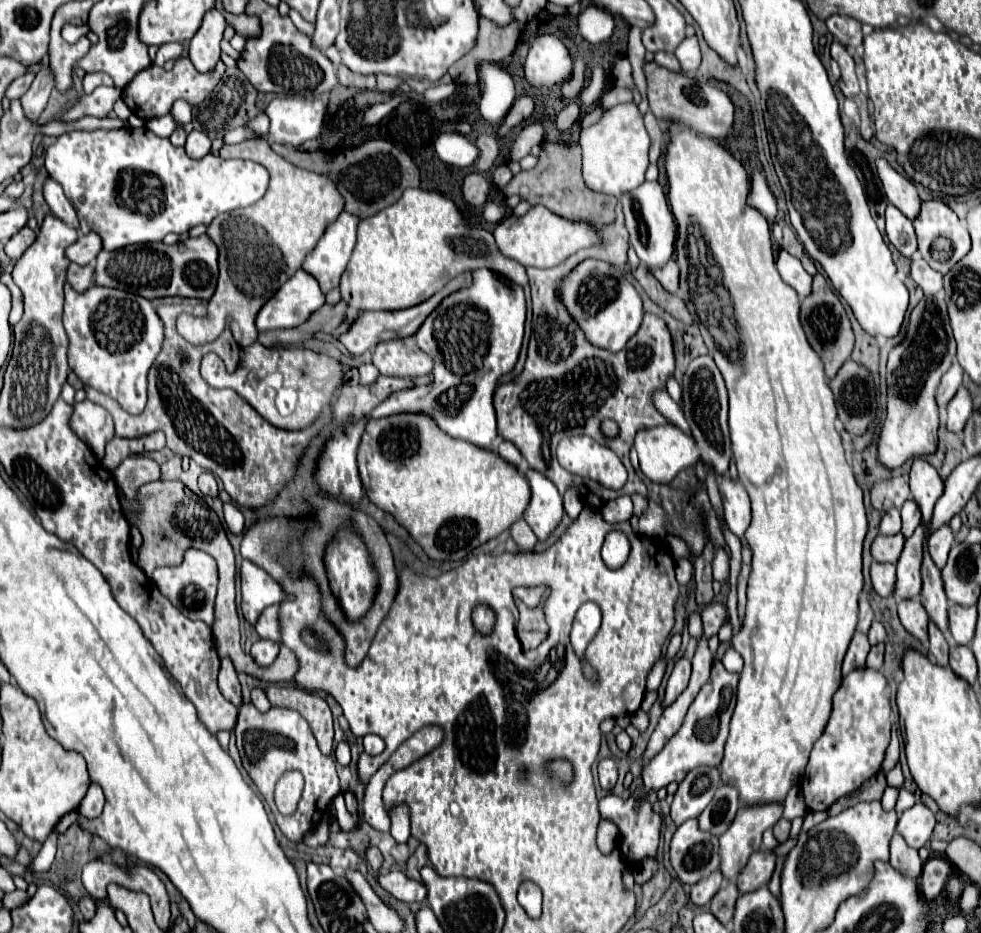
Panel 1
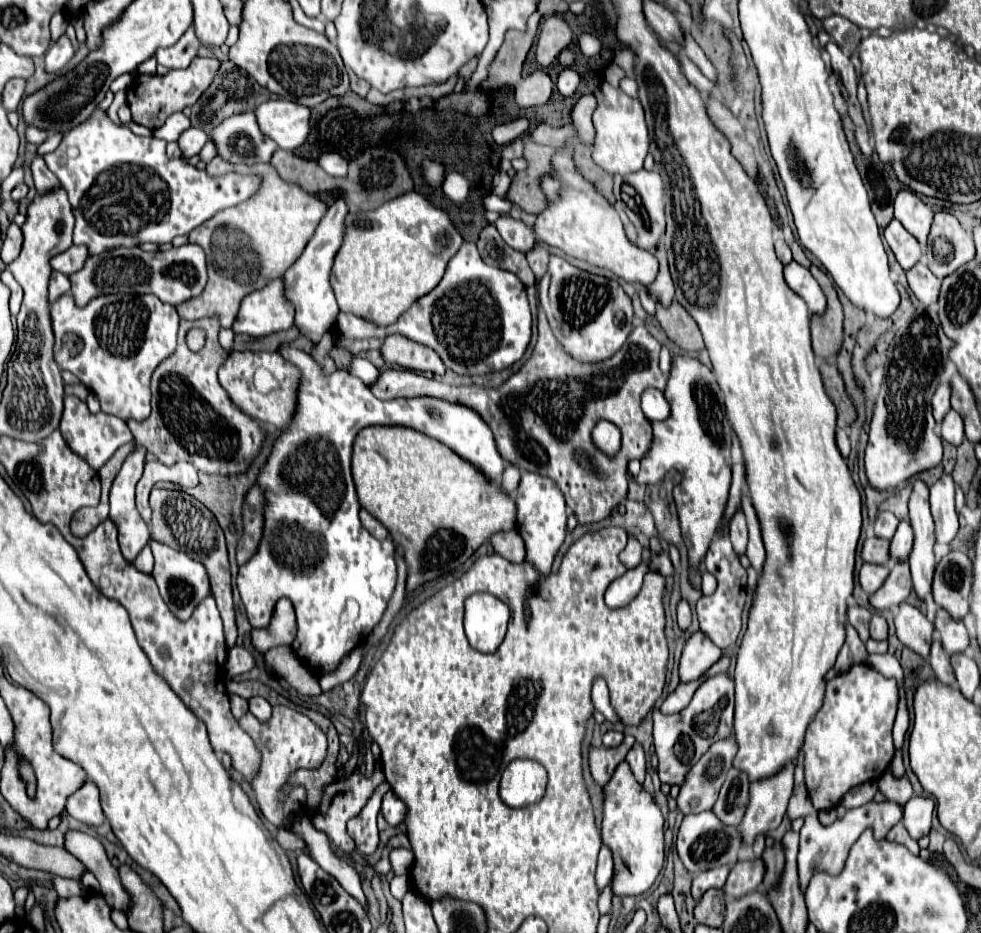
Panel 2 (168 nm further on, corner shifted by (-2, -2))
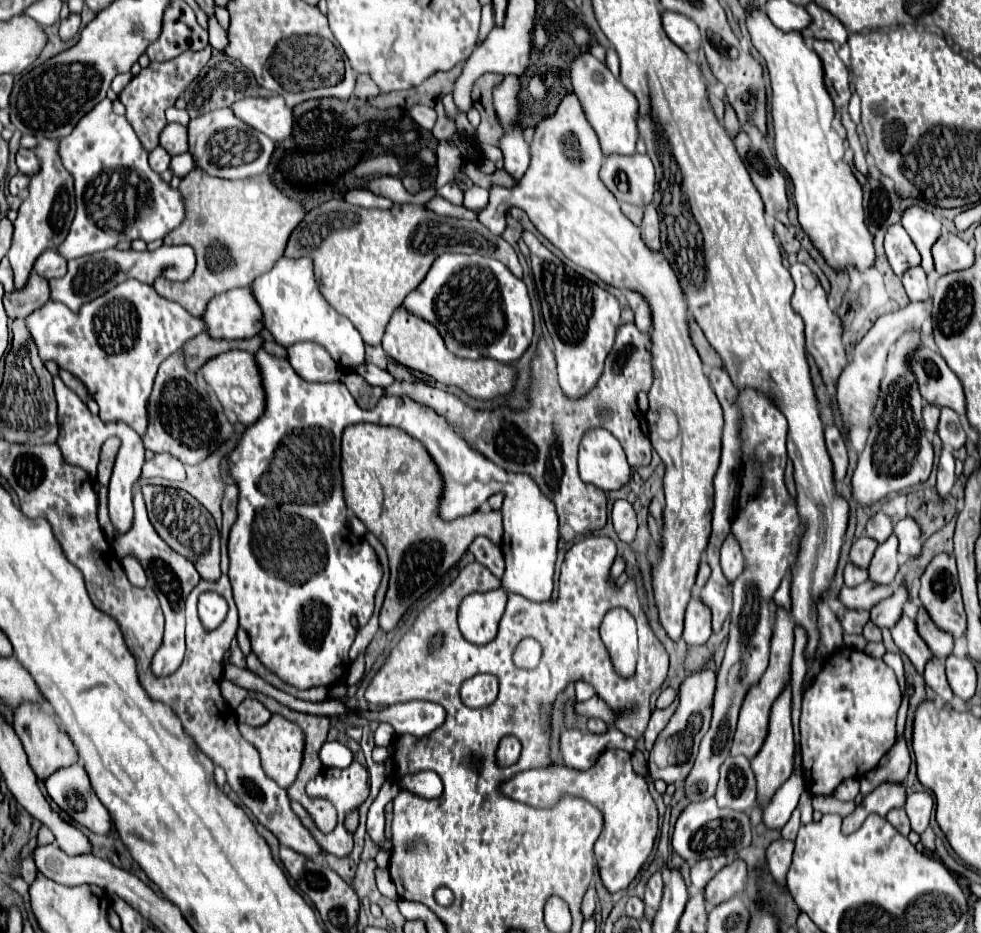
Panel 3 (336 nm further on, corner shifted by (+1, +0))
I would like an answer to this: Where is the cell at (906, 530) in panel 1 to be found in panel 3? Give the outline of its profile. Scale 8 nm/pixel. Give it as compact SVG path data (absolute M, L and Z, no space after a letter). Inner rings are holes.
M890 536L884 544L876 548L874 558L868 566L868 580L876 584L890 584L898 572L896 552L898 552L898 540L896 536Z

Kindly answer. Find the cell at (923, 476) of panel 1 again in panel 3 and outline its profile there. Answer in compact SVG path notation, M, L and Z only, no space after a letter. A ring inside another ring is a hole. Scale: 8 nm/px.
M912 518L896 522L892 534L898 538L898 552L900 554L904 554L904 556L918 556L920 554L920 548L922 548L920 534L922 532L920 532L920 526Z

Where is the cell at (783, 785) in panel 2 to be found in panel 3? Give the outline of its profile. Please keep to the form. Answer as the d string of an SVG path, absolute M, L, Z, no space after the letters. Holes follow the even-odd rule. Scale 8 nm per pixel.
M790 682L786 684L784 692L774 700L772 710L770 710L770 724L768 724L768 736L758 752L758 756L752 758L752 768L758 780L758 802L766 806L772 798L772 794L790 778L792 774L792 764L794 764L794 732L792 732L792 690Z

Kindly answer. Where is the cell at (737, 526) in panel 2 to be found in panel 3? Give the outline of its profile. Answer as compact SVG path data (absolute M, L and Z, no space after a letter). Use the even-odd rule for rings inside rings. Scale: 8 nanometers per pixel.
M730 534L722 548L720 548L720 566L722 566L722 572L726 576L726 580L732 584L736 580L736 576L742 572L744 568L744 558L742 558L742 550L738 546L738 542L734 540L734 536Z

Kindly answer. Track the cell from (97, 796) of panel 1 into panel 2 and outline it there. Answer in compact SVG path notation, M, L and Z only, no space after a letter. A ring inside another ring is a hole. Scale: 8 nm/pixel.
M87 782L81 790L77 790L77 794L73 794L67 800L65 810L69 816L89 826L101 826L105 822L101 802L99 802L99 790L93 782Z

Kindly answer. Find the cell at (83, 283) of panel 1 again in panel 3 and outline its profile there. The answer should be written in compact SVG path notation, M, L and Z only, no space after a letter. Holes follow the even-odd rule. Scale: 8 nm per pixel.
M30 274L26 288L18 288L10 294L4 294L4 308L8 318L26 318L30 312L42 308L50 300L50 288L44 278Z

